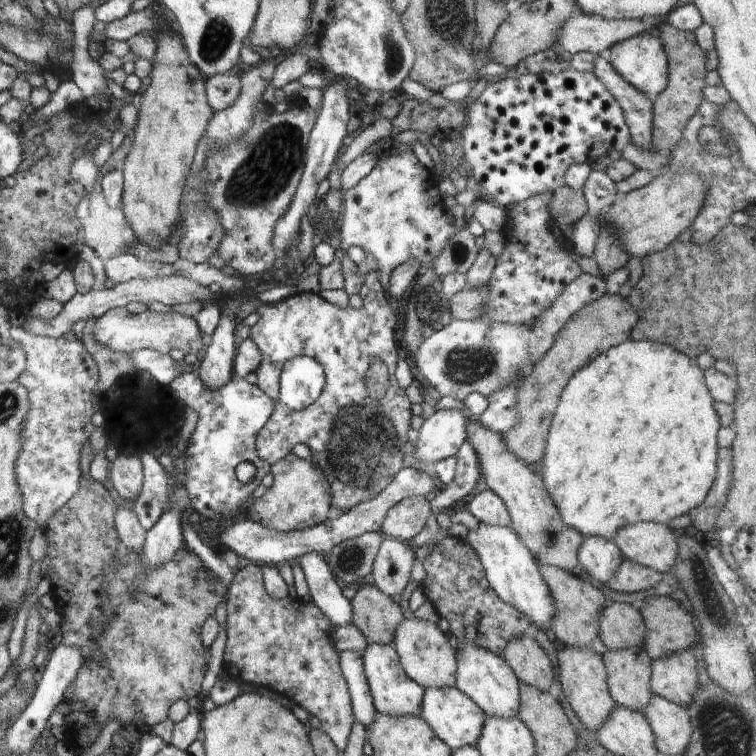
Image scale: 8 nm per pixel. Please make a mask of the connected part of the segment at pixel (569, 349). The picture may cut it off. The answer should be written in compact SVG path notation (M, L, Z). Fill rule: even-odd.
M620 293L603 295L582 310L578 310L568 320L568 323L557 333L554 345L523 378L523 384L517 392L520 421L515 428L503 435L509 452L516 454L528 465L540 462L544 458L551 421L566 384L577 371L598 359L603 353L609 352L611 347L629 339L638 320L637 310L627 297Z

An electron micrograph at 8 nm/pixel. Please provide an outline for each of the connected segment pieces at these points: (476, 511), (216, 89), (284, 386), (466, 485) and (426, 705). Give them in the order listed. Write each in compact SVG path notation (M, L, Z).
M482 487L480 494L470 500L468 510L478 521L488 525L510 526L508 512L501 499L485 487Z
M218 74L205 78L207 106L216 113L231 106L241 90L240 75Z
M296 356L284 364L277 402L294 411L310 407L325 389L325 373L314 358Z
M467 440L460 446L455 458L457 462L454 479L448 485L443 486L440 494L429 502L434 516L444 509L451 508L457 501L471 494L474 488L483 484L479 459Z
M429 687L424 690L419 717L439 740L442 740L451 751L456 751L464 746L475 746L483 728L485 714L468 696L455 687Z

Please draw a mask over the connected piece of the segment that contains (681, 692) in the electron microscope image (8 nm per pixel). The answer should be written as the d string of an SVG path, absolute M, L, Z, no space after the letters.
M688 649L651 660L651 692L673 704L688 705L699 686L698 680L697 663Z

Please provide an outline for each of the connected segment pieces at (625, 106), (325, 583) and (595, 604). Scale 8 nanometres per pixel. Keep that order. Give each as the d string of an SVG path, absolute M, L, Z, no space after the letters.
M595 56L592 73L621 107L633 144L655 152L651 150L653 102L626 83L602 56Z
M310 551L300 556L300 566L306 575L313 604L336 626L351 622L352 610L341 592L341 584L330 571L327 561L319 553Z
M538 562L538 571L546 582L550 595L553 599L555 614L551 621L550 629L556 635L556 638L566 647L575 647L582 649L586 647L594 653L603 656L608 649L603 646L599 638L599 613L606 606L606 599L600 588L594 588L592 584L578 578L570 571L566 571L551 565L542 565Z

